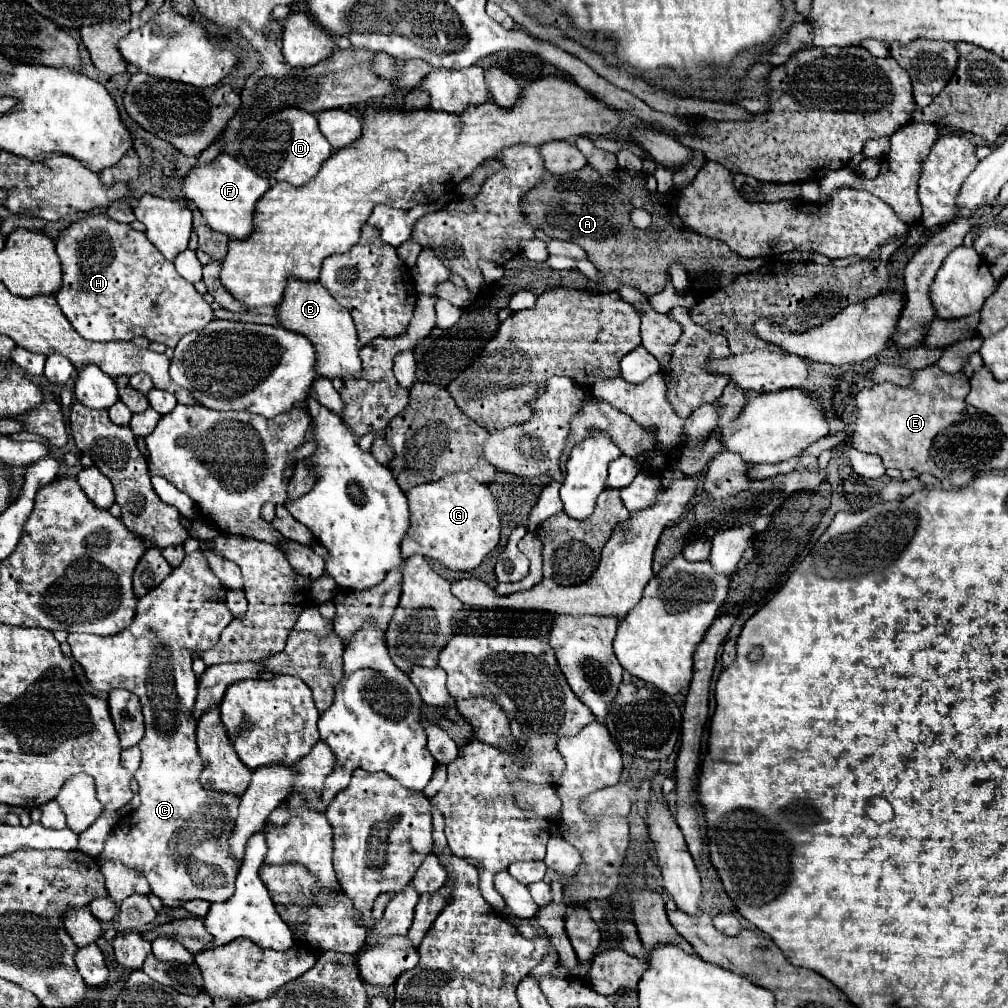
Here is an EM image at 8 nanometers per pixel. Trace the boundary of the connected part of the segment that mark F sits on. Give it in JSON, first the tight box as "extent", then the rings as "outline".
{"extent":[182,153,268,239],"outline":[[[220,153],[212,163],[192,167],[182,179],[182,193],[200,209],[206,225],[232,239],[246,239],[254,231],[254,205],[268,191],[268,181],[242,165],[236,157]]]}

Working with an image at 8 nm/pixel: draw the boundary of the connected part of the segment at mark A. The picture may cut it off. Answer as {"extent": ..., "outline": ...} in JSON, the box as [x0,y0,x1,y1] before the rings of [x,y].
{"extent":[522,165,768,297],"outline":[[[584,165],[580,171],[568,175],[552,175],[546,171],[540,183],[524,195],[522,213],[534,229],[542,229],[548,237],[580,245],[602,273],[600,283],[596,283],[600,291],[618,291],[622,285],[630,285],[650,297],[666,287],[668,267],[672,263],[684,263],[690,277],[694,277],[696,271],[714,267],[718,271],[718,285],[722,287],[768,261],[768,257],[744,259],[728,249],[726,243],[686,229],[676,215],[676,189],[670,193],[656,191],[656,221],[652,221],[648,229],[636,229],[630,221],[630,213],[636,207],[644,209],[646,199],[644,173],[632,175],[624,169],[616,169],[614,173],[600,175]]]}

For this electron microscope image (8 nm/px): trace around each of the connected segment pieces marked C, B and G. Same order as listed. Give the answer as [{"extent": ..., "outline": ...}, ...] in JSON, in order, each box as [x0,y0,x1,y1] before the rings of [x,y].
[{"extent":[68,549,240,907],"outline":[[[198,549],[186,555],[182,565],[172,569],[172,573],[156,589],[138,599],[136,617],[124,631],[112,637],[96,637],[88,633],[68,635],[72,657],[82,665],[86,681],[102,693],[116,687],[128,689],[140,699],[146,719],[146,735],[138,743],[142,749],[142,763],[134,775],[142,805],[138,811],[118,822],[119,825],[106,841],[104,853],[98,859],[112,859],[114,847],[114,859],[120,859],[128,867],[140,869],[146,875],[152,893],[160,897],[166,907],[178,907],[192,899],[222,903],[232,897],[238,875],[236,859],[228,855],[228,835],[232,835],[232,827],[236,823],[240,797],[220,795],[220,791],[200,787],[200,771],[204,769],[204,763],[196,745],[196,719],[192,717],[198,691],[198,679],[192,671],[192,653],[212,649],[218,643],[222,629],[232,621],[232,613],[228,611],[224,597],[226,593],[220,579],[216,579],[210,571],[204,553]]]},{"extent":[276,277,362,379],"outline":[[[292,277],[286,283],[284,299],[276,307],[276,317],[284,329],[290,329],[294,333],[300,333],[310,339],[310,343],[316,349],[316,373],[328,379],[334,377],[360,377],[362,365],[358,357],[358,335],[354,321],[350,317],[350,311],[344,309],[336,299],[328,293],[328,289],[320,287],[320,281],[306,283],[302,279]]]},{"extent":[402,473,500,571],"outline":[[[452,473],[446,475],[440,481],[426,483],[412,487],[408,493],[408,503],[410,503],[410,513],[412,513],[412,527],[408,535],[402,541],[402,559],[408,559],[410,555],[424,555],[430,559],[440,561],[452,571],[472,571],[482,563],[482,559],[498,545],[500,539],[500,519],[498,519],[498,509],[496,509],[496,499],[490,493],[488,485],[478,483],[472,479],[468,473]]]}]

